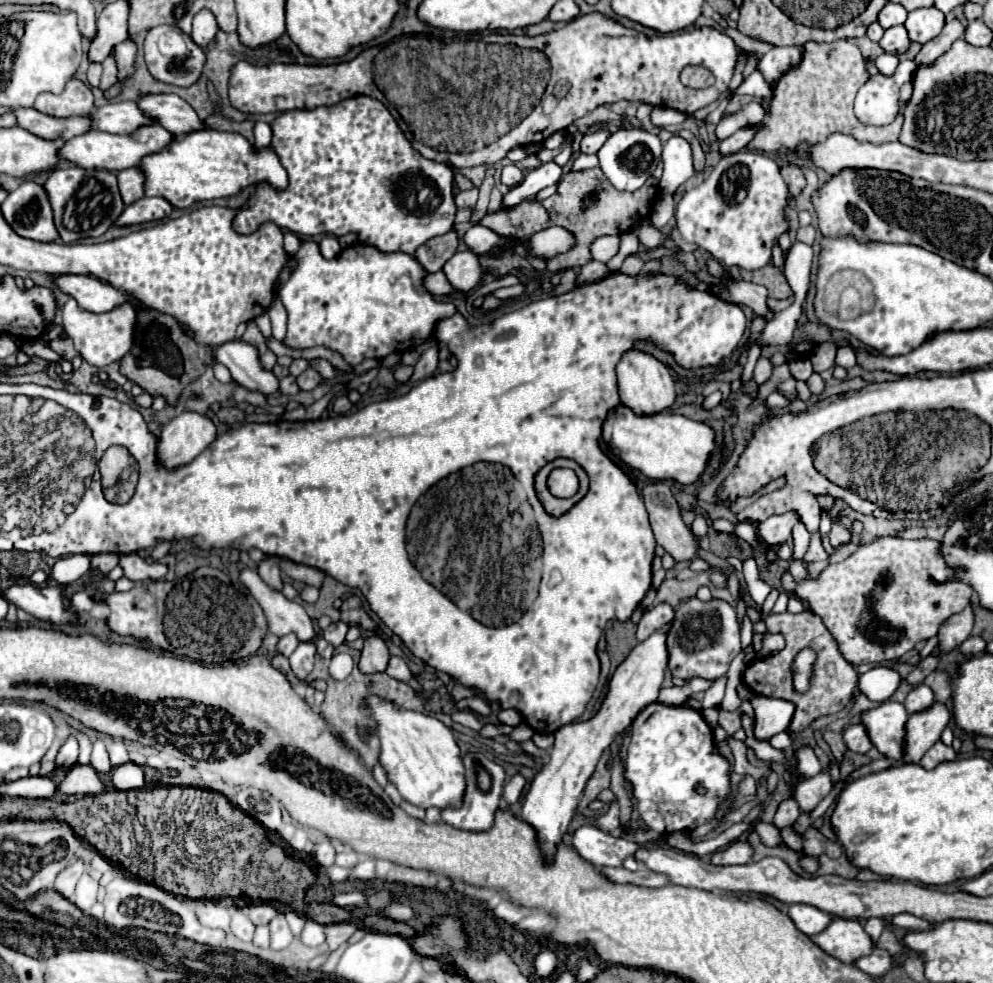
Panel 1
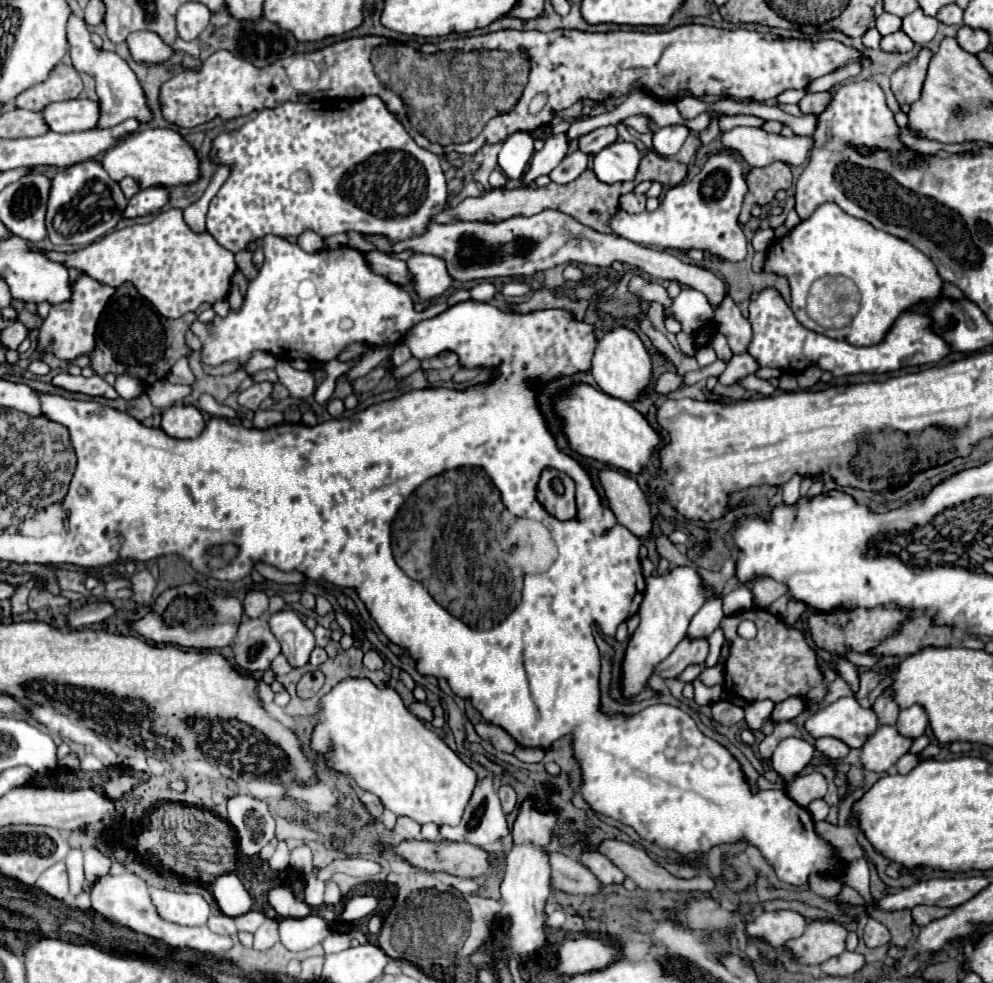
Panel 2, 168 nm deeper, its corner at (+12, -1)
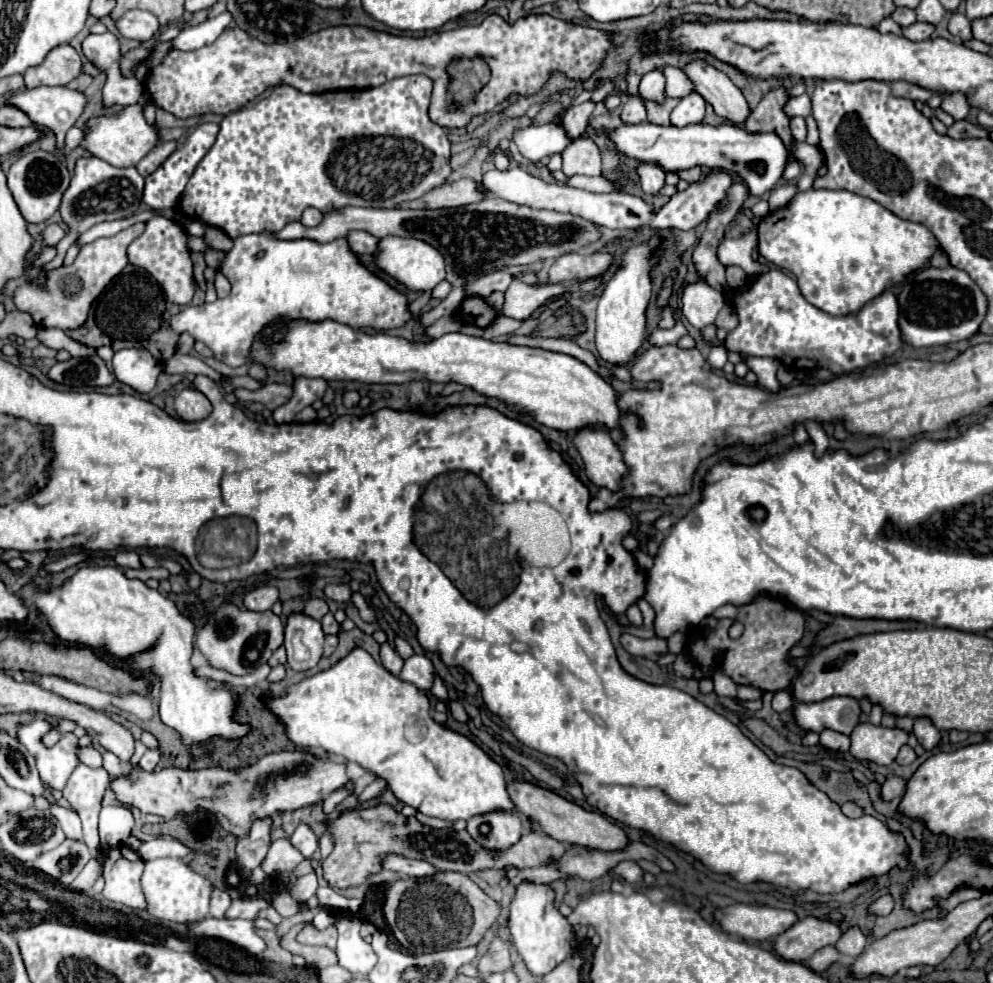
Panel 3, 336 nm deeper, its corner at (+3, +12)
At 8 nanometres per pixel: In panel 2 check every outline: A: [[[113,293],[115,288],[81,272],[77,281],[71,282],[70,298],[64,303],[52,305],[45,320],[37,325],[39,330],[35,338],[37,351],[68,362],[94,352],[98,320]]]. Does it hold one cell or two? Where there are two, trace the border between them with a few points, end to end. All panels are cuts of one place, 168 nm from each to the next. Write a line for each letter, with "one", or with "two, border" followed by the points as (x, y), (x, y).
A: one

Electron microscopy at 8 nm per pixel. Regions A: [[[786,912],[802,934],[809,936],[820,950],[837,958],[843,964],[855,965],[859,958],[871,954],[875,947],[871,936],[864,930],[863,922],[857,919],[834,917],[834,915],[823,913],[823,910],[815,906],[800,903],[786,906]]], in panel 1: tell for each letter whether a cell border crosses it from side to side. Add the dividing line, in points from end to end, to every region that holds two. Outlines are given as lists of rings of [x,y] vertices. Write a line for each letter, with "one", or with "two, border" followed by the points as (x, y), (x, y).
A: two, border (834, 917), (822, 930), (809, 936)

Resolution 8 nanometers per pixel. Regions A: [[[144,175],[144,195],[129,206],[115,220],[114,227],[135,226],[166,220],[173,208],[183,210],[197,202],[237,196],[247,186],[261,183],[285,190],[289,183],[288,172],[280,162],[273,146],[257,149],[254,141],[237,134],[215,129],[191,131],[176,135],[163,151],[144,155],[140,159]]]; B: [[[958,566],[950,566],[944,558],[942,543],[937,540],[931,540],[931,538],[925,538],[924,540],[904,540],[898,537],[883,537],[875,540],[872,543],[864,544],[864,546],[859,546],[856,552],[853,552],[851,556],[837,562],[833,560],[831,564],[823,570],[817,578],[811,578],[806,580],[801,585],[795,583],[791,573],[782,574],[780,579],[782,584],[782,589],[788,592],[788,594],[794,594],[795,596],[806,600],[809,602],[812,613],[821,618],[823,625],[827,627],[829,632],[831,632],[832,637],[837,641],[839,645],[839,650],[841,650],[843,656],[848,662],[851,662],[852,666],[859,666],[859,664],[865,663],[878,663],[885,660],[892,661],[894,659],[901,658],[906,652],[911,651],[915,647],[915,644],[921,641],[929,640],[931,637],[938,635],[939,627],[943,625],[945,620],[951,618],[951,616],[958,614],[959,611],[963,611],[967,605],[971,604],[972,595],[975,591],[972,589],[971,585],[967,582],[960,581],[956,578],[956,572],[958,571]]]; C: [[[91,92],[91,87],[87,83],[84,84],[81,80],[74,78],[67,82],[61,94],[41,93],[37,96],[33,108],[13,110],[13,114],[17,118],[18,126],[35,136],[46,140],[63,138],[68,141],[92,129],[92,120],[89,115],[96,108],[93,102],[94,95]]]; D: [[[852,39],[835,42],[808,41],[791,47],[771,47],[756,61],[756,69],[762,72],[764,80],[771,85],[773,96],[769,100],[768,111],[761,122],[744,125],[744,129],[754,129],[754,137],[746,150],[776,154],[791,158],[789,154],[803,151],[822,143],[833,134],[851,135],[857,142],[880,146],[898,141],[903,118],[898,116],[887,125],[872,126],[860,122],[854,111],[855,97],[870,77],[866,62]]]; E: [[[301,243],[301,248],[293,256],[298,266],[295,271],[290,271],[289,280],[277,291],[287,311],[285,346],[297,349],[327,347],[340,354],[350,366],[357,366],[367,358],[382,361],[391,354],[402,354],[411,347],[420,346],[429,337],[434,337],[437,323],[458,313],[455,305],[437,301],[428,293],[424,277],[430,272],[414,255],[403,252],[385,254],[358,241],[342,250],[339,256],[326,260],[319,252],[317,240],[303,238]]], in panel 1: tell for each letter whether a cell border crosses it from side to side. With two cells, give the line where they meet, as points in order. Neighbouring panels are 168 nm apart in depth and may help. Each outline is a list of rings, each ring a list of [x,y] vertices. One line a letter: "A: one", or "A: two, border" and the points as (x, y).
A: two, border (143, 195), (163, 197), (173, 207)
B: one
C: two, border (33, 108), (54, 117), (88, 116)
D: two, border (802, 46), (801, 57), (798, 63), (790, 67), (771, 85)
E: one

